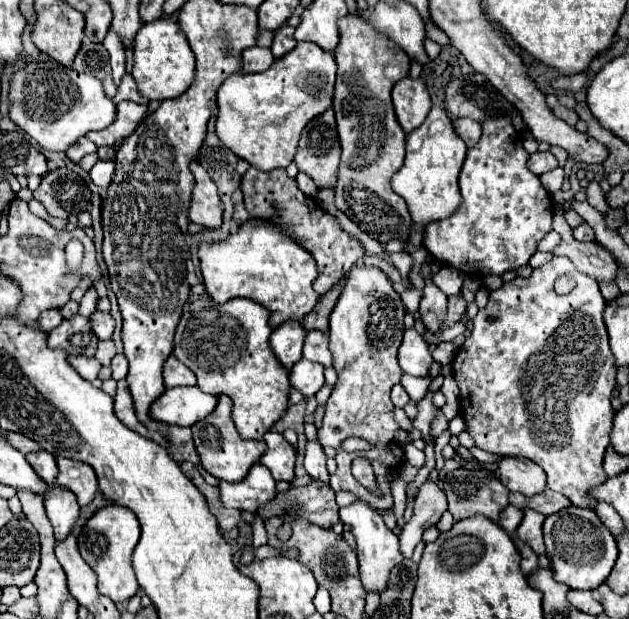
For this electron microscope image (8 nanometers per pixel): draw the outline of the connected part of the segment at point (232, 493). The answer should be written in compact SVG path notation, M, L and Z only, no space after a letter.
M255 463L247 473L247 479L239 483L219 483L221 501L225 507L233 507L239 511L257 511L263 503L269 503L277 495L275 479L263 463Z

